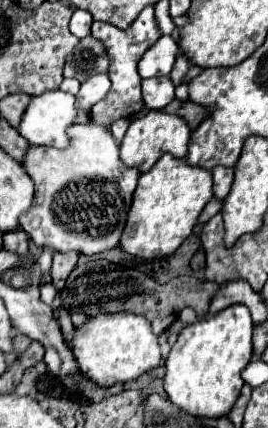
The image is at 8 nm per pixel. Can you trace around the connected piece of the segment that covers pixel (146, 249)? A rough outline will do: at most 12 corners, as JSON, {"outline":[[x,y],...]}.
{"outline":[[163,154],[139,176],[121,250],[171,256],[213,200],[211,172]]}

